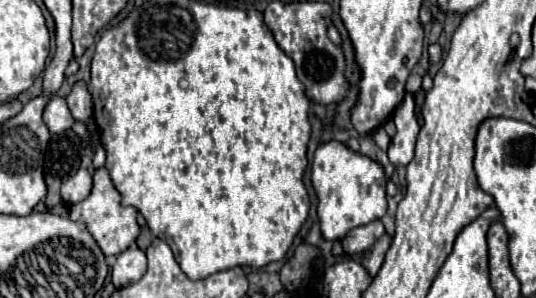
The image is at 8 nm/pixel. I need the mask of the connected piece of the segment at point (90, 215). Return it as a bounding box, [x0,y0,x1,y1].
[69,168,139,256]

